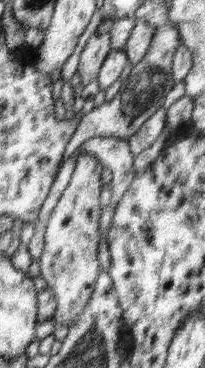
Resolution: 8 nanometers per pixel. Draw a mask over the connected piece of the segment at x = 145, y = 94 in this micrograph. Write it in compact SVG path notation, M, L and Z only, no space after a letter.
M169 20L163 23L161 27L157 27L149 50L147 50L144 58L134 66L131 75L126 79L118 94L110 103L104 103L102 106L94 108L78 122L65 152L63 152L61 166L85 140L90 138L115 136L129 140L146 119L149 119L159 108L162 108L164 99L175 84L171 70L176 49L182 41L179 32L177 25Z

